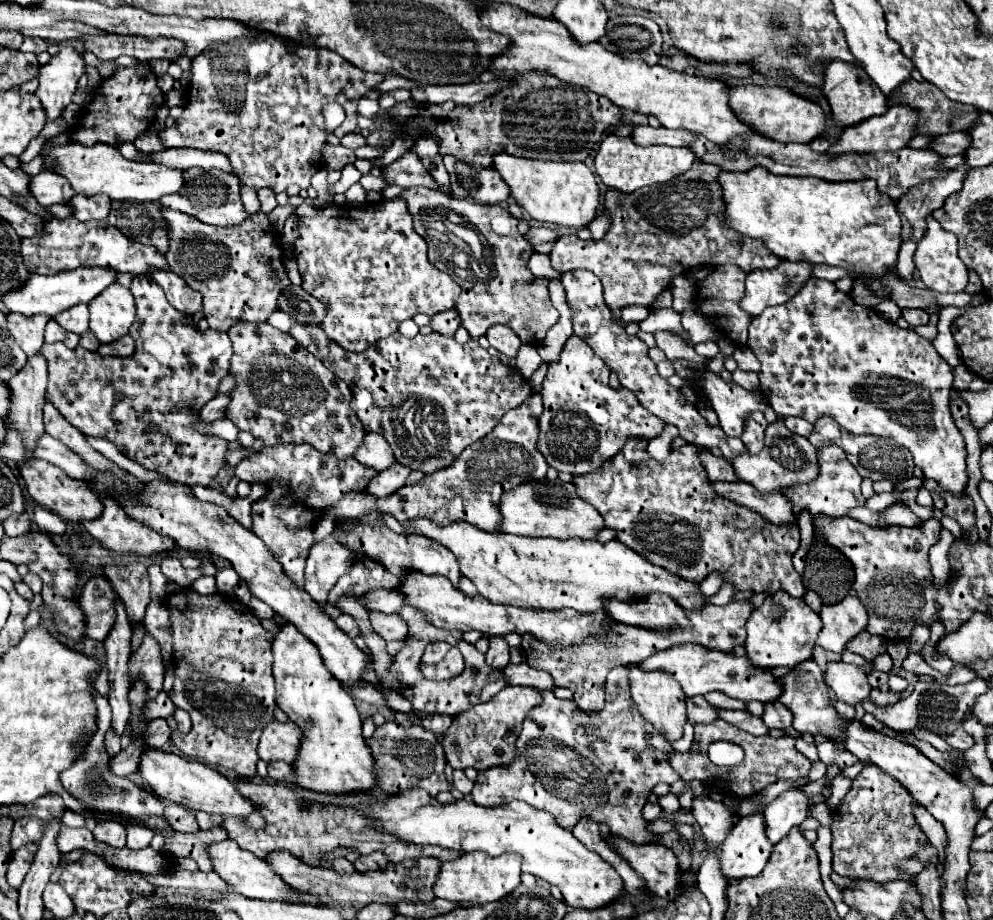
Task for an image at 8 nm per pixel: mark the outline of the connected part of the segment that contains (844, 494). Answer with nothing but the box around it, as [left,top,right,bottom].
[787,444,865,518]

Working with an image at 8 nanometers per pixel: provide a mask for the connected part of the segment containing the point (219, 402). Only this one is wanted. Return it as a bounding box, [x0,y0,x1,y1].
[201,394,231,422]

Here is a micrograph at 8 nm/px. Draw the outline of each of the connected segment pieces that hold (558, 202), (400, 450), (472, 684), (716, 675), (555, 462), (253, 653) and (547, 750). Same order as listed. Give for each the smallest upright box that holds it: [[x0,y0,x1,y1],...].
[[493,152,599,228],[267,310,533,474],[391,606,507,718],[639,644,781,702],[537,334,665,474],[165,590,277,778],[471,666,679,844]]

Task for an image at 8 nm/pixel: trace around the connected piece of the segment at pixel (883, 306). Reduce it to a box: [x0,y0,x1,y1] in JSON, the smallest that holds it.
[877,302,901,322]

